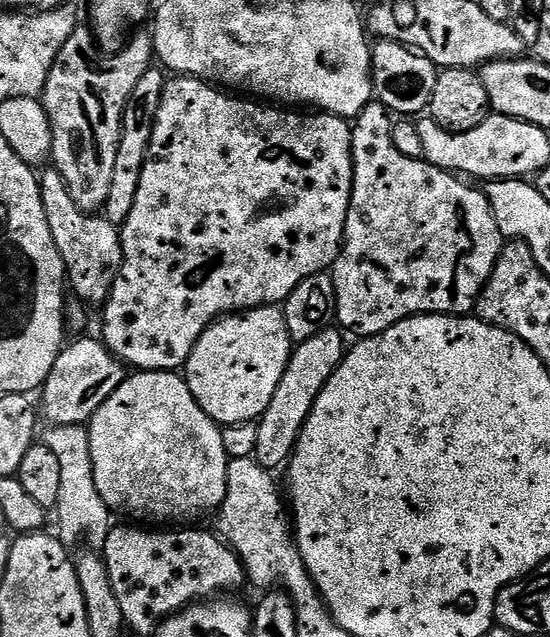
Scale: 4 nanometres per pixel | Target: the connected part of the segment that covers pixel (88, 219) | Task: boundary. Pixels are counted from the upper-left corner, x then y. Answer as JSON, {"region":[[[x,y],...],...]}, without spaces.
{"region":[[[45,168],[39,174],[38,180],[42,195],[42,211],[46,211],[46,223],[50,223],[50,235],[54,235],[56,255],[64,264],[66,285],[71,296],[89,307],[103,307],[112,294],[118,271],[124,262],[120,229],[109,223],[103,215],[81,212],[77,204],[70,199],[66,183],[62,183],[62,175],[58,175],[56,168]]]}

